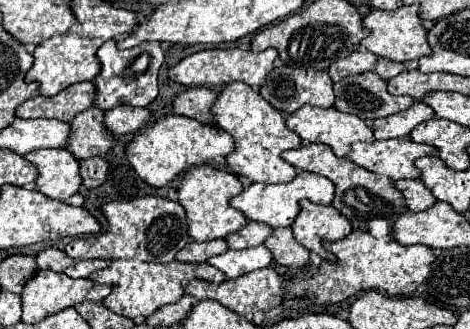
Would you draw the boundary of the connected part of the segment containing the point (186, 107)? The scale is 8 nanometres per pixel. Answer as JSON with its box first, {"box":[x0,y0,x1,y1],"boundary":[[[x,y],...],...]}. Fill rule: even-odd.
{"box":[173,88,217,124],"boundary":[[[189,88],[175,96],[173,112],[187,116],[187,118],[195,118],[203,124],[213,124],[211,106],[215,98],[217,98],[217,92],[209,88]]]}

